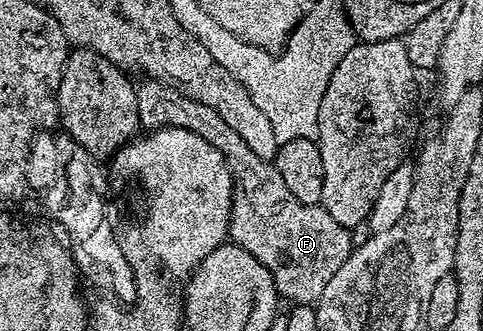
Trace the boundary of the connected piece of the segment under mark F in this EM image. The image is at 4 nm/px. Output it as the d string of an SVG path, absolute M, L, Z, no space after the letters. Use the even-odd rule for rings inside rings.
M142 79L142 84L136 85L137 89L137 109L141 118L141 127L145 130L156 130L158 128L182 128L191 130L199 134L215 150L219 150L225 156L225 164L229 168L229 174L235 181L236 191L233 193L233 207L229 209L229 234L228 239L234 244L238 244L247 254L251 254L267 270L273 279L273 285L277 288L278 297L285 296L294 305L307 304L316 301L327 282L331 282L333 275L347 262L351 251L349 244L350 229L344 228L335 218L331 218L328 207L321 204L299 204L288 202L284 204L281 199L286 199L289 187L287 182L279 174L279 170L272 163L263 162L255 150L211 106L207 106L198 100L192 100L190 96L184 96L177 89L168 86L162 86L160 83L151 79Z

